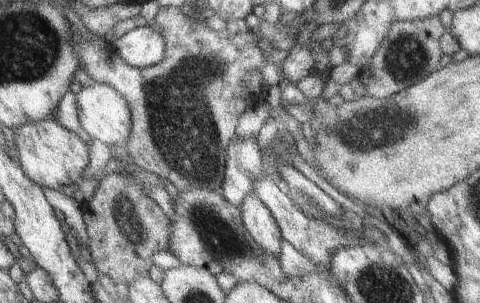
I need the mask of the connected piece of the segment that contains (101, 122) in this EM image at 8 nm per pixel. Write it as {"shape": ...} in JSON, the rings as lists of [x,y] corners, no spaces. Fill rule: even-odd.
{"shape":[[[95,81],[90,86],[83,85],[74,93],[79,121],[79,133],[87,135],[93,141],[108,146],[125,144],[130,133],[130,110],[125,99],[109,85]]]}

